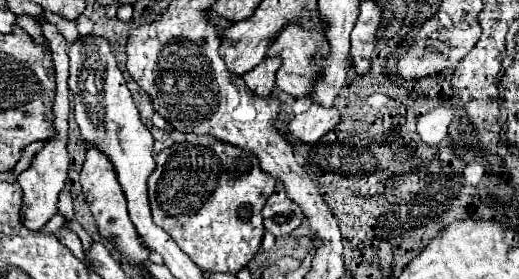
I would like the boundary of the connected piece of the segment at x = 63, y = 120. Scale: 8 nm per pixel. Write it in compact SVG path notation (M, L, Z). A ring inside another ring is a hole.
M46 22L42 27L45 38L49 41L50 50L55 65L56 97L55 97L55 136L47 143L43 150L39 150L31 162L31 166L21 172L17 177L21 189L23 190L23 204L21 208L21 221L25 228L31 231L39 231L43 224L51 220L51 216L57 214L57 196L63 190L63 184L67 180L67 168L69 168L69 156L67 156L68 139L68 78L69 78L69 56L67 54L67 42L63 35L51 24Z

